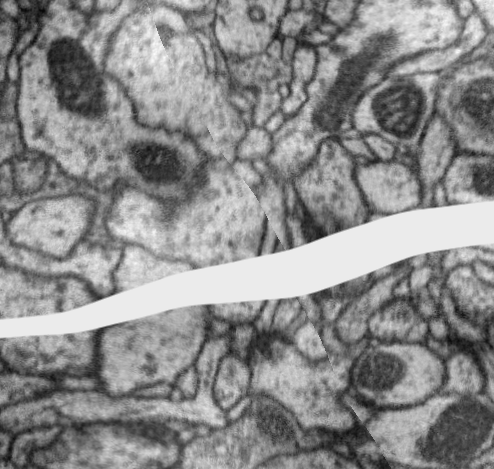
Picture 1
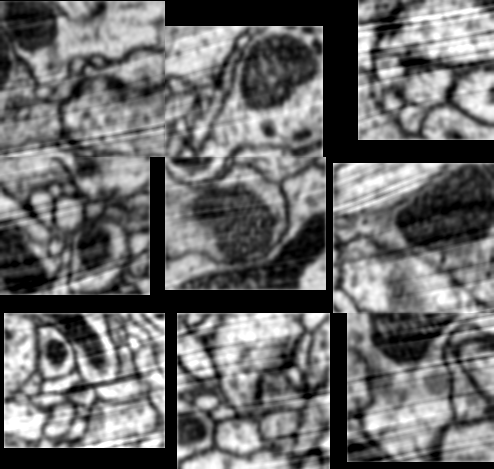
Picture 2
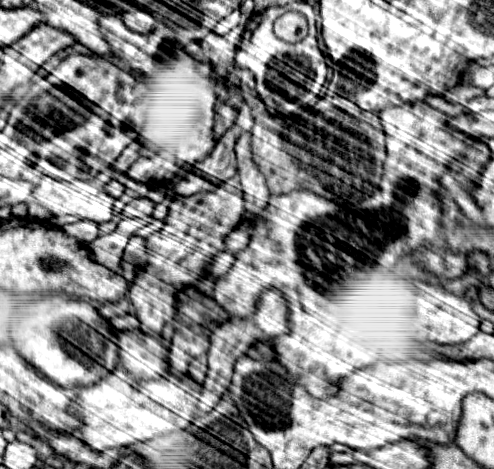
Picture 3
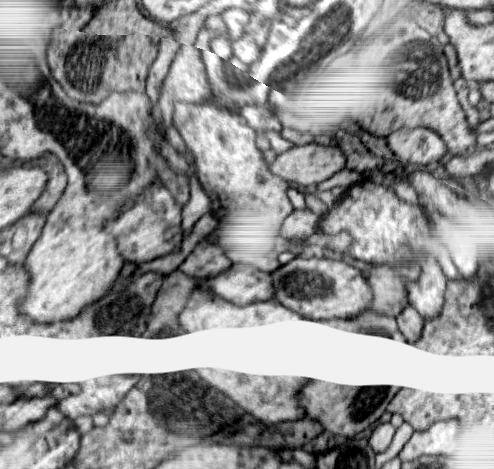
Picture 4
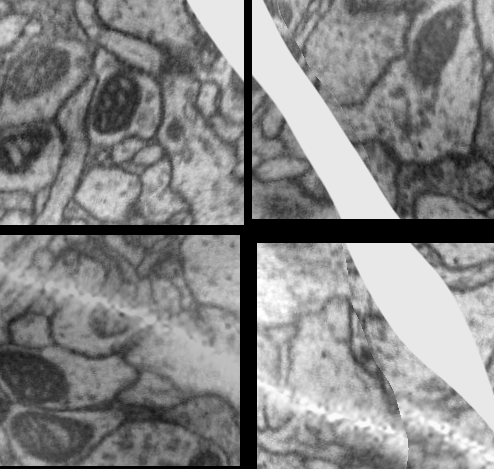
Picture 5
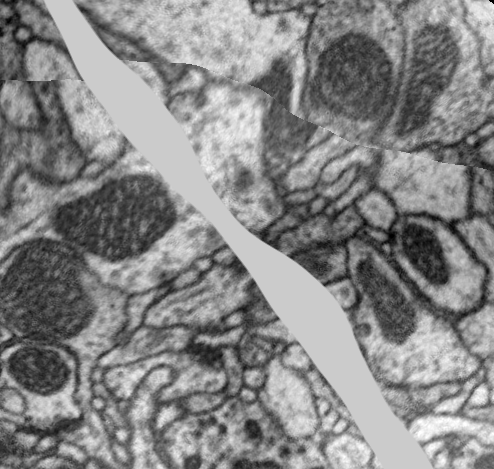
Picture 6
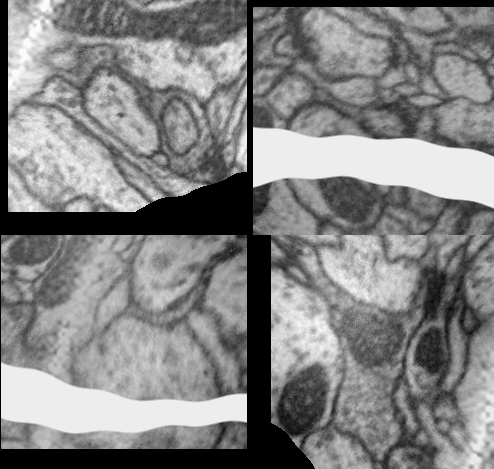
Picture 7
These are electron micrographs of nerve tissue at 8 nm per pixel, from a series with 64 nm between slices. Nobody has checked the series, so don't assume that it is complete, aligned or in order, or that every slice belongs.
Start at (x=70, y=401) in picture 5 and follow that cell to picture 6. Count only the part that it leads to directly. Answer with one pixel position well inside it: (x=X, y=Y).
(x=490, y=247)

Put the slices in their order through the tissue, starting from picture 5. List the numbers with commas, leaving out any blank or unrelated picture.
5, 1, 7, 4, 2, 3, 6

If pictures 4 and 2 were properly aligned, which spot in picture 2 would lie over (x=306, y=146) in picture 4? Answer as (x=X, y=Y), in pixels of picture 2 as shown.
(x=41, y=407)

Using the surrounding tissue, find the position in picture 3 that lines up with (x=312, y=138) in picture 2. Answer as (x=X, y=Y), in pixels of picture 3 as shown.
(x=75, y=177)

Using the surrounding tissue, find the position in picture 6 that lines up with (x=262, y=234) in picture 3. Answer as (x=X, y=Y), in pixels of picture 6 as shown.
(x=170, y=262)

